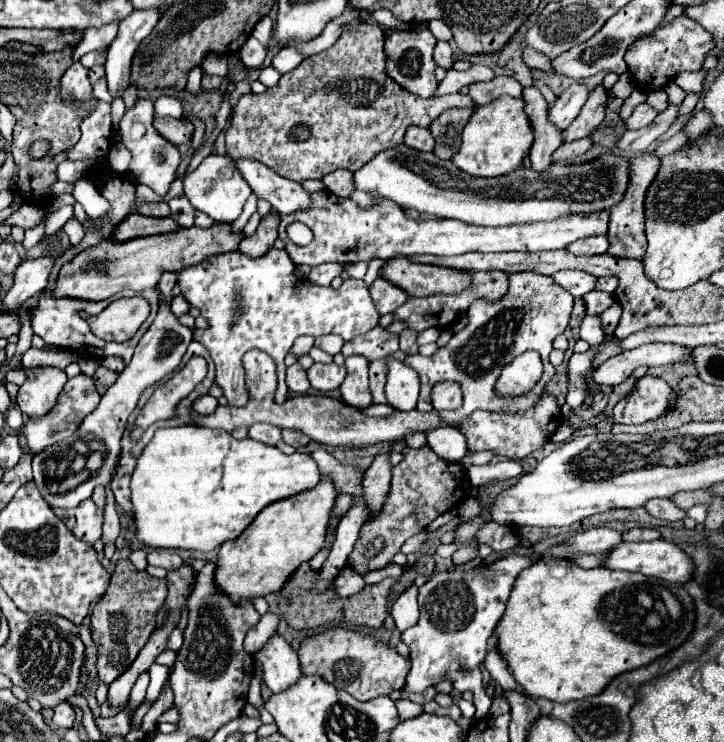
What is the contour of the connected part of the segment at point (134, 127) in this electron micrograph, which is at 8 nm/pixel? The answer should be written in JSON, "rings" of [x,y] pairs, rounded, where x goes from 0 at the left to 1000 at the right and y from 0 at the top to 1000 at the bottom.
{"rings":[[[188,132],[185,143],[174,148],[174,154],[166,162],[166,181],[169,194],[182,205],[182,218],[177,232],[193,245],[207,251],[221,267],[232,261],[235,248],[243,240],[243,229],[249,224],[249,208],[240,194],[227,189],[215,173],[213,173],[213,137],[207,132]]]}

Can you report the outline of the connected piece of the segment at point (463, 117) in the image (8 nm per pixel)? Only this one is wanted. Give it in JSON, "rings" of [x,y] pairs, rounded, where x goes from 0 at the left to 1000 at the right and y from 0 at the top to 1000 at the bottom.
{"rings":[[[622,146],[613,148],[597,167],[594,167],[594,178],[602,189],[599,197],[599,208],[610,216],[622,216],[624,205],[633,205],[635,199],[635,178],[641,173],[641,167],[646,164],[646,159],[652,156],[655,146]]]}

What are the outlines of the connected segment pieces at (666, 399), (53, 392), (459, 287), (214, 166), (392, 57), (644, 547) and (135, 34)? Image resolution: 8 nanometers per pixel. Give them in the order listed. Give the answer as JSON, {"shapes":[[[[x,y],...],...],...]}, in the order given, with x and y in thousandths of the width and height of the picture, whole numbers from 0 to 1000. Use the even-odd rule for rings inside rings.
{"shapes":[[[[892,504],[881,509],[873,528],[848,547],[845,563],[851,571],[890,571],[923,555],[928,542],[928,523],[912,507]]],[[[58,496],[55,501],[44,501],[39,512],[28,520],[22,544],[30,553],[36,563],[58,563],[64,561],[80,539],[80,531],[86,528],[91,518],[88,499],[80,496]]],[[[547,345],[536,353],[530,375],[561,391],[566,399],[633,396],[652,385],[652,372],[641,364],[575,356],[558,350],[558,345]]],[[[290,208],[279,216],[279,221],[268,232],[262,232],[254,240],[254,261],[271,283],[287,288],[298,299],[318,302],[334,288],[334,280],[337,280],[343,264],[348,261],[348,256],[343,253],[343,245],[331,237],[331,232],[326,229],[326,224],[320,221],[320,216],[315,210]]],[[[591,38],[583,43],[572,43],[572,40],[569,43],[541,43],[539,49],[533,49],[533,57],[530,57],[536,102],[544,111],[550,111],[555,119],[561,119],[564,124],[580,132],[597,132],[605,119],[605,108],[599,102],[602,84],[597,78],[599,62],[602,62],[602,51],[597,49]]],[[[920,728],[859,730],[851,739],[845,739],[845,744],[840,744],[840,749],[831,755],[831,763],[843,765],[843,768],[884,771],[890,776],[906,776],[912,782],[923,782],[923,784],[934,784],[934,787],[939,787],[939,782],[948,782],[950,771],[956,768],[956,763],[950,760],[950,749],[945,749],[945,744],[939,744],[939,739],[934,739],[934,733],[920,730]]],[[[185,13],[171,30],[166,30],[163,49],[146,73],[146,108],[155,127],[169,127],[180,113],[180,86],[191,59],[210,43],[221,24],[221,16]]]]}

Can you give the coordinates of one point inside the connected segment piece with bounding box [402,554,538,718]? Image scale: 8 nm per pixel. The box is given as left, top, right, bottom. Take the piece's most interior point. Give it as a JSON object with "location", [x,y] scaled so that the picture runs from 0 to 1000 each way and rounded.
{"location":[620,865]}

